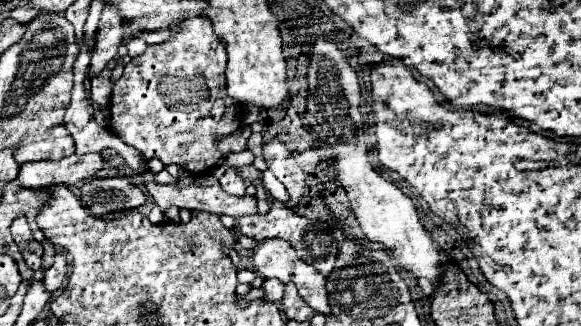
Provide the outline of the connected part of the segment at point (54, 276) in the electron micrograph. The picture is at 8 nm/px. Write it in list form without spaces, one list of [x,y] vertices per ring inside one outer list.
[[[55,254],[55,262],[51,268],[47,268],[45,272],[45,278],[43,278],[43,284],[45,284],[45,290],[47,292],[57,292],[61,286],[63,286],[63,280],[67,276],[67,260],[63,254]]]

